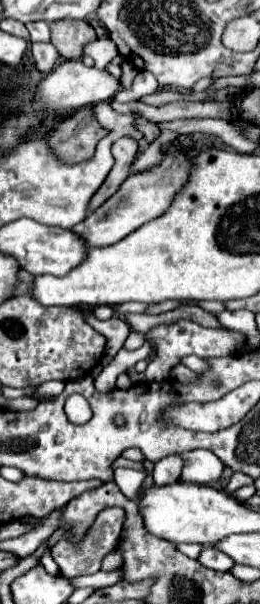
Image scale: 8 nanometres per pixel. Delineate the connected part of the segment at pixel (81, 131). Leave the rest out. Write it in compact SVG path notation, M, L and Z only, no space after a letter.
M81 107L73 113L73 117L67 117L55 125L49 145L55 149L59 159L79 163L91 159L99 139L105 133L107 131L103 131L95 121L91 107Z

